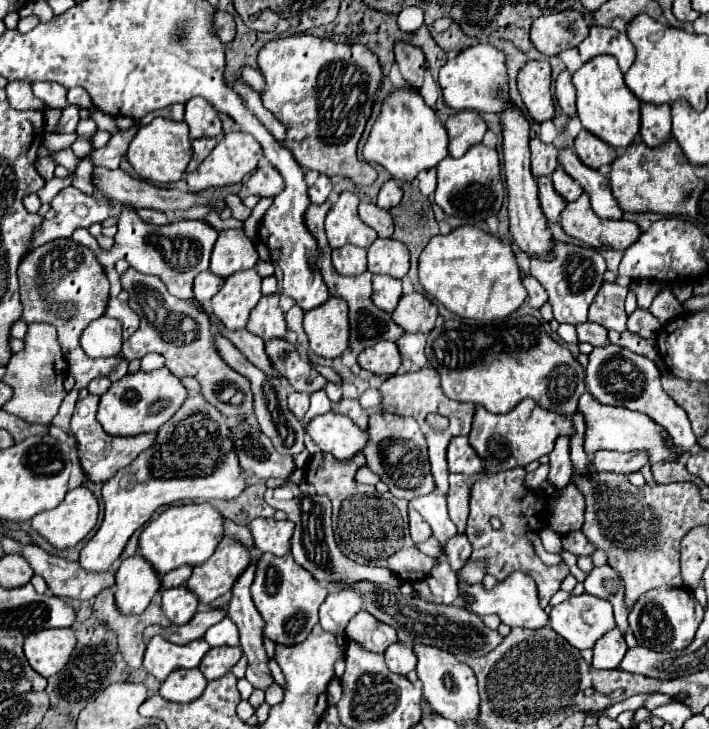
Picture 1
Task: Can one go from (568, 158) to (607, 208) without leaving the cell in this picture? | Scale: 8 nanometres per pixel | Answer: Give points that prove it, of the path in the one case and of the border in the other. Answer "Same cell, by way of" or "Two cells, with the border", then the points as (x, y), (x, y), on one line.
Same cell, by way of (593, 183)

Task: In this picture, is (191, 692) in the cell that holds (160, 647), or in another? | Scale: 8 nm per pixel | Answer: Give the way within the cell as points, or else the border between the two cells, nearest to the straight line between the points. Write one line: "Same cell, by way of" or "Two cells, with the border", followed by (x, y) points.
Two cells, with the border (161, 683), (165, 682), (168, 679), (168, 676), (172, 672), (174, 672), (174, 670), (192, 669), (199, 667)

